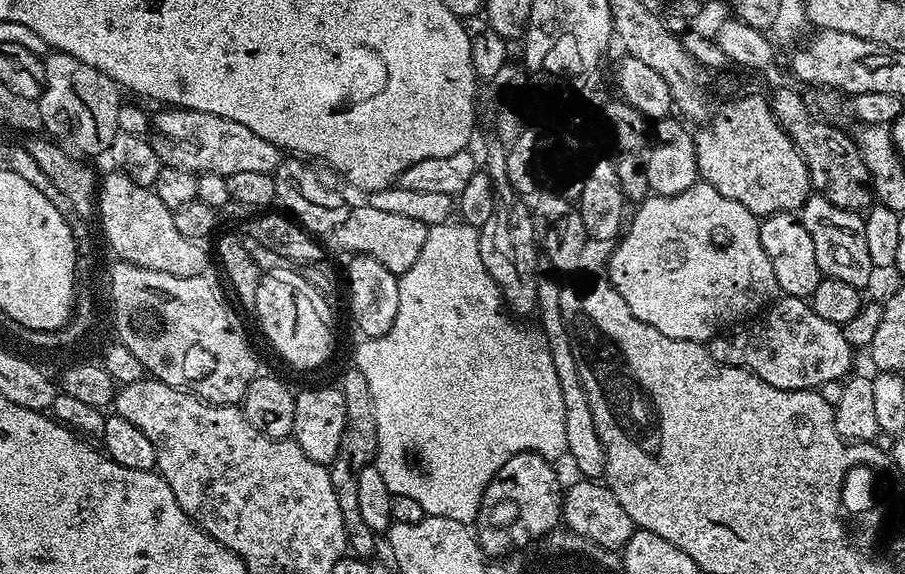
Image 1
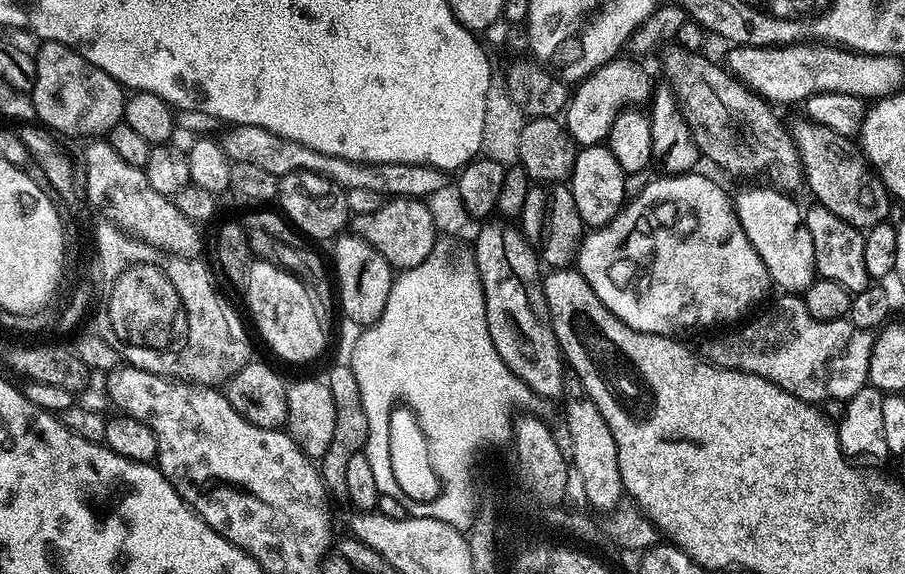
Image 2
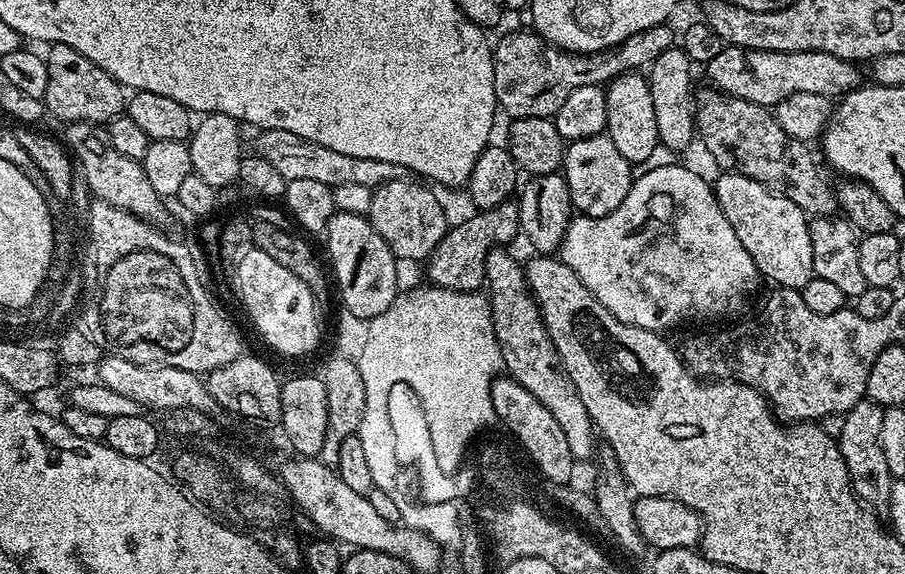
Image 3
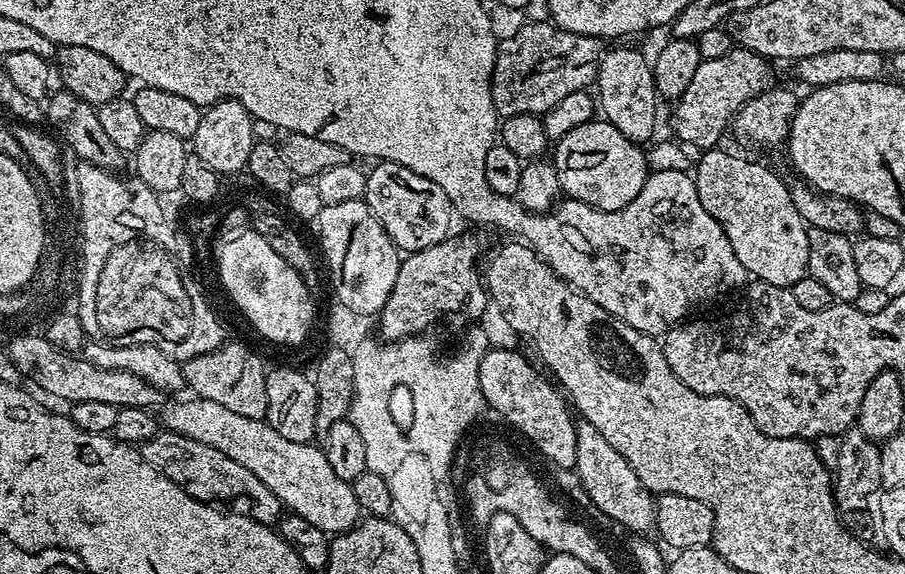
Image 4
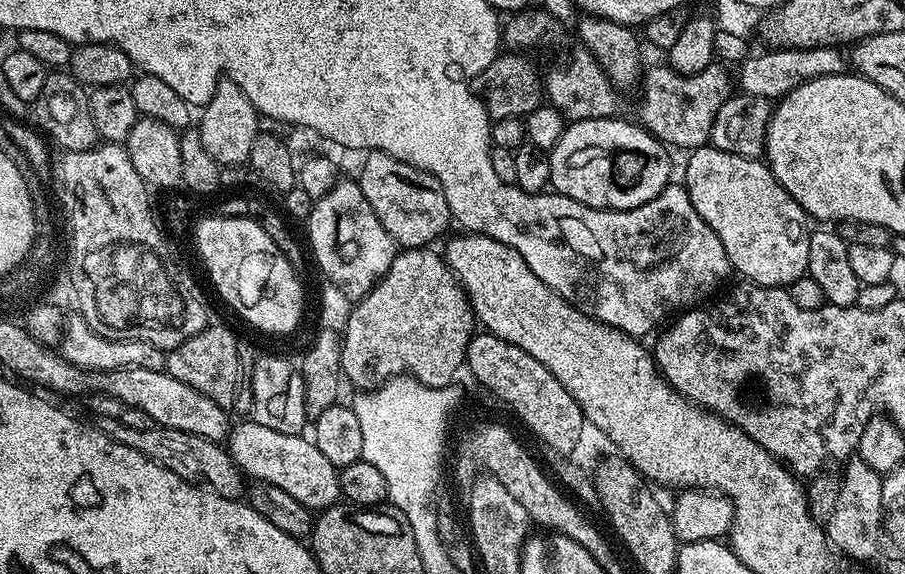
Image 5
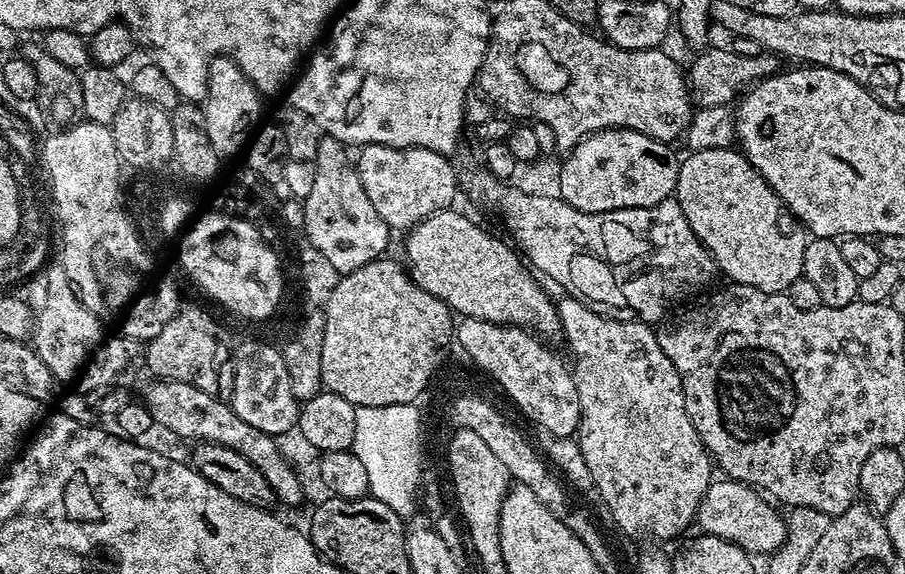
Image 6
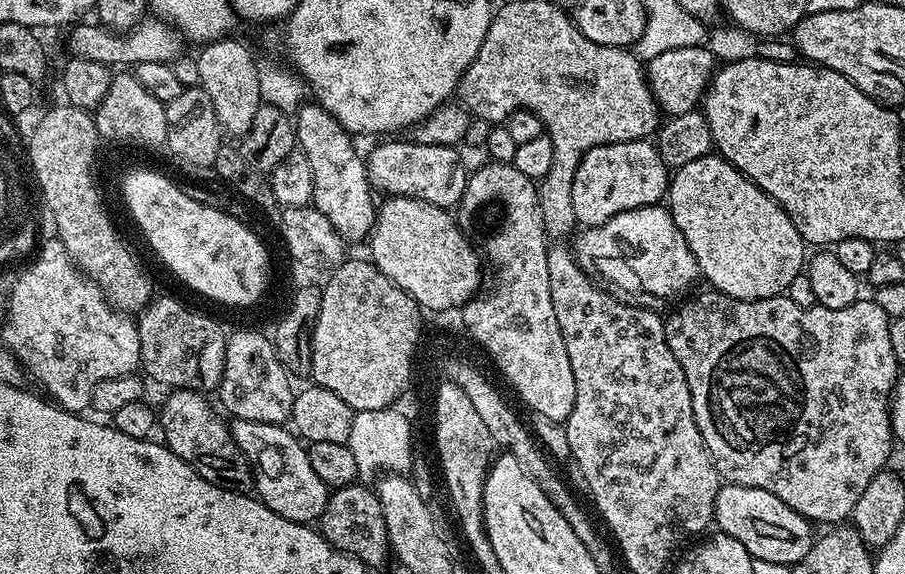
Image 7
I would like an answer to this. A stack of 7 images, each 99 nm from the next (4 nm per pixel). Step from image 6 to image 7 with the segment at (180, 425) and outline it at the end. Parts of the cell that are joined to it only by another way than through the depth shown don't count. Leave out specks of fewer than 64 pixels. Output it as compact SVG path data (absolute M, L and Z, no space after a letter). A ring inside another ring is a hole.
M233 419L230 427L234 442L238 442L242 454L248 459L248 465L252 467L254 492L260 501L270 510L274 510L274 514L278 514L290 522L315 525L319 521L320 515L326 510L330 489L322 482L322 478L318 478L318 474L314 474L314 469L310 466L308 449L295 431L289 430L284 424L267 424L266 422L238 419Z

